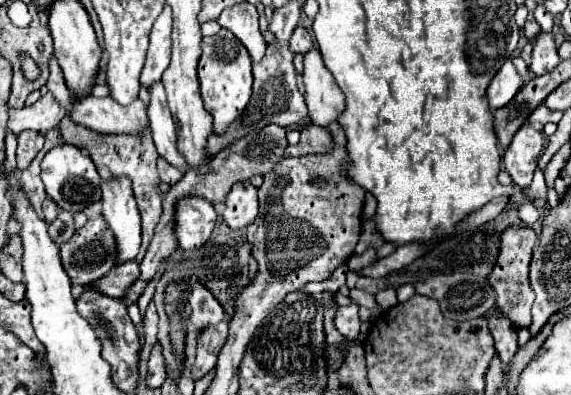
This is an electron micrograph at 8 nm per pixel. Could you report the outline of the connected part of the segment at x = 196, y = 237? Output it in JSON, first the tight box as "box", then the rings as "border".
{"box":[176,198,216,250],"border":[[[180,198],[176,202],[176,240],[184,250],[200,248],[212,234],[216,210],[204,198]]]}

